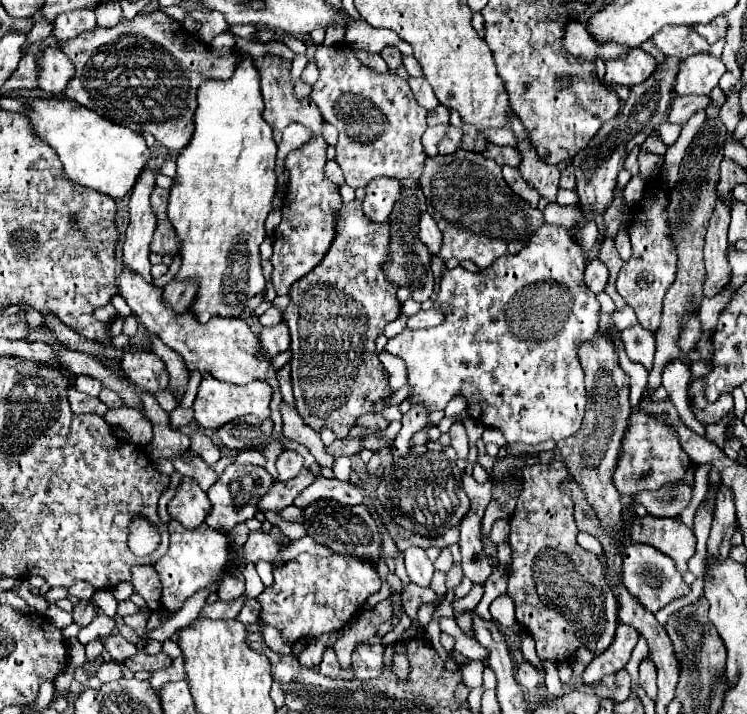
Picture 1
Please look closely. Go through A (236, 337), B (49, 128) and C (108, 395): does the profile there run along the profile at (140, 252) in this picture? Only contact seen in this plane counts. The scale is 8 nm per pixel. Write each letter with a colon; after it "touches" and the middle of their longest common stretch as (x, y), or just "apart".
A: touches (138, 273)
B: touches (138, 178)
C: apart

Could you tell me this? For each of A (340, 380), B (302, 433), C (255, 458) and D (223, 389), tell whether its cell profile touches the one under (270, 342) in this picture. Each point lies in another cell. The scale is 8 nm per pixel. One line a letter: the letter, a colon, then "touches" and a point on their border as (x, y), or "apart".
A: touches (289, 332)
B: apart
C: apart
D: apart

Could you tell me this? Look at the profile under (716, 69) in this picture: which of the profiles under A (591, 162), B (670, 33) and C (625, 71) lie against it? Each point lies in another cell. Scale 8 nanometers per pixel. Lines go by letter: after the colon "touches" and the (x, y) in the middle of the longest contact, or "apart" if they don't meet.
A: touches (676, 74)
B: touches (701, 52)
C: apart

